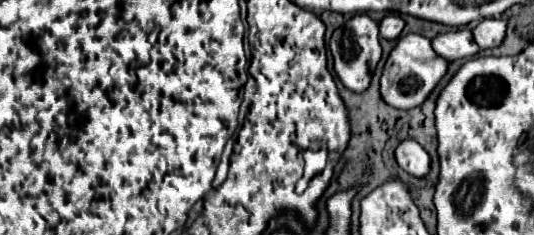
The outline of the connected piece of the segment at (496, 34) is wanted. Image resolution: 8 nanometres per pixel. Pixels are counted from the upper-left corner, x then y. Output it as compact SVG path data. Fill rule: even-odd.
M483 19L473 29L473 39L481 49L499 47L505 39L505 21L501 21L501 19Z

